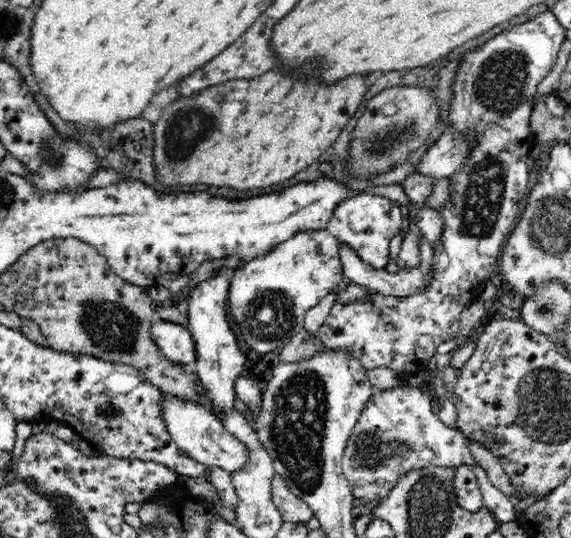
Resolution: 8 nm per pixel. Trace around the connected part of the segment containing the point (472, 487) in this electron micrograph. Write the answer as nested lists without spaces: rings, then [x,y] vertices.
[[[460,464],[455,468],[452,484],[460,507],[470,512],[476,512],[484,507],[482,491],[478,486],[478,477],[467,464]]]

